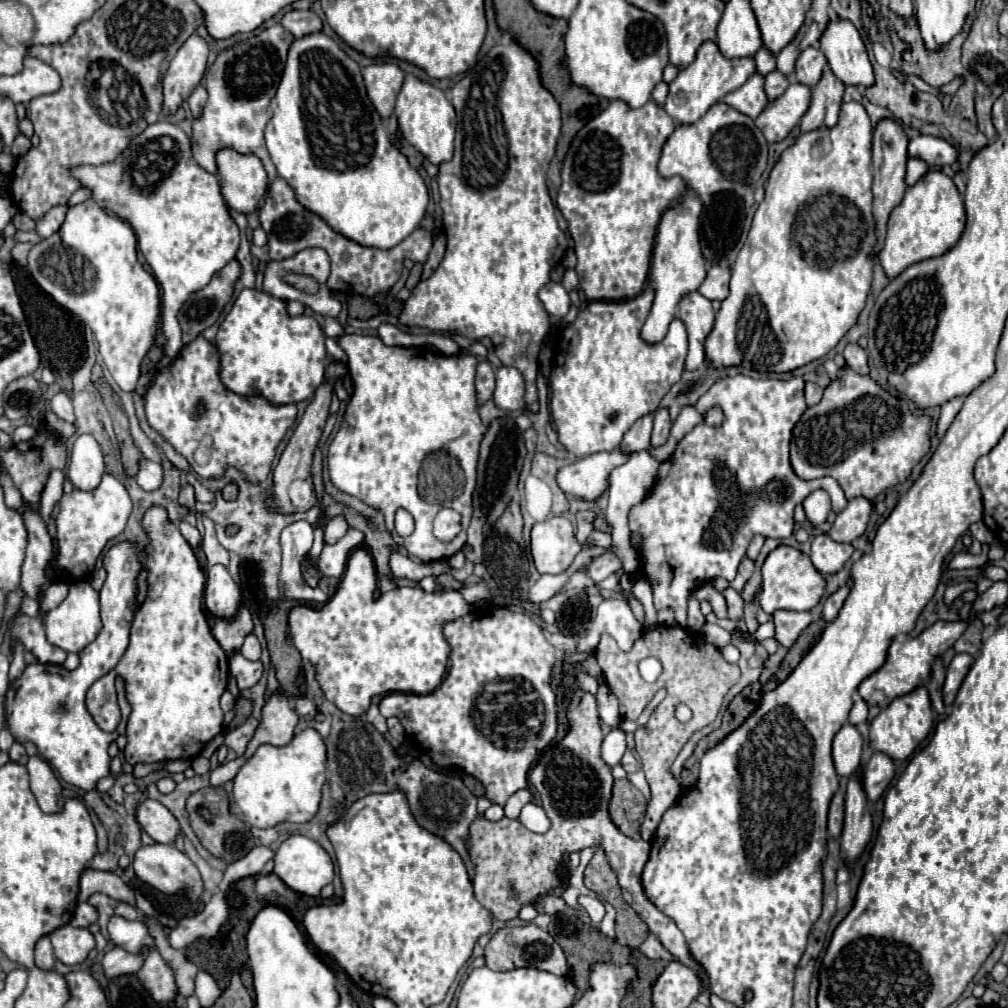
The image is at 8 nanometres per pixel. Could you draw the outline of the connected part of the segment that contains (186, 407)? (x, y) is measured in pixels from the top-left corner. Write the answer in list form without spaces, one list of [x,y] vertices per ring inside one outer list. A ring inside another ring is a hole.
[[[203,335],[181,349],[175,363],[157,373],[155,383],[145,395],[145,413],[149,425],[181,453],[189,465],[203,477],[219,477],[227,467],[235,467],[245,473],[251,481],[263,481],[271,473],[275,449],[285,437],[287,429],[297,419],[297,407],[293,403],[275,407],[261,395],[235,395],[223,387],[219,379],[219,353]],[[197,403],[205,405],[205,413],[195,417]],[[209,435],[213,439],[211,457],[207,467],[201,467],[193,455],[201,439]]]

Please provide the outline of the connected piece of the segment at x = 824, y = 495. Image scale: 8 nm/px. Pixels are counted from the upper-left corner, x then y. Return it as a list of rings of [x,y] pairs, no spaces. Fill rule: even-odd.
[[[817,489],[813,491],[805,501],[803,501],[803,507],[805,507],[805,513],[807,513],[807,519],[813,523],[813,525],[819,525],[827,519],[827,515],[831,513],[831,497],[827,491],[823,489]]]

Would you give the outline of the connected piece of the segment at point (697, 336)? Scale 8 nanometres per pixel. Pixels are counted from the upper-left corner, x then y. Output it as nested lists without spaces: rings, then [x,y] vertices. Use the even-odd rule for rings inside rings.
[[[691,291],[691,295],[683,295],[679,303],[679,319],[685,323],[687,335],[689,335],[689,351],[685,359],[685,369],[695,371],[703,365],[703,359],[705,359],[703,341],[713,329],[715,311],[709,299],[703,299],[699,291]]]

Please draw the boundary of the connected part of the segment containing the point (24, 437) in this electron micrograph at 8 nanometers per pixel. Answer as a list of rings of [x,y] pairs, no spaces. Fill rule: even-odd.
[[[21,425],[21,427],[17,427],[15,433],[13,433],[13,443],[29,441],[29,439],[35,437],[35,433],[37,433],[37,429],[35,429],[33,425]]]

